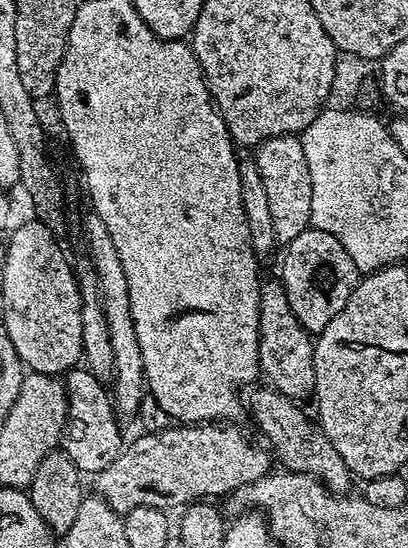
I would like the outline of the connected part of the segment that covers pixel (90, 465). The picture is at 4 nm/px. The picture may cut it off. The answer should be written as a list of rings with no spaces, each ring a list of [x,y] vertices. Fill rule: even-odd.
[[[74,369],[64,376],[65,394],[69,400],[69,413],[59,444],[60,450],[82,473],[96,473],[107,469],[119,454],[117,443],[117,422],[110,392],[102,380],[84,369]]]

